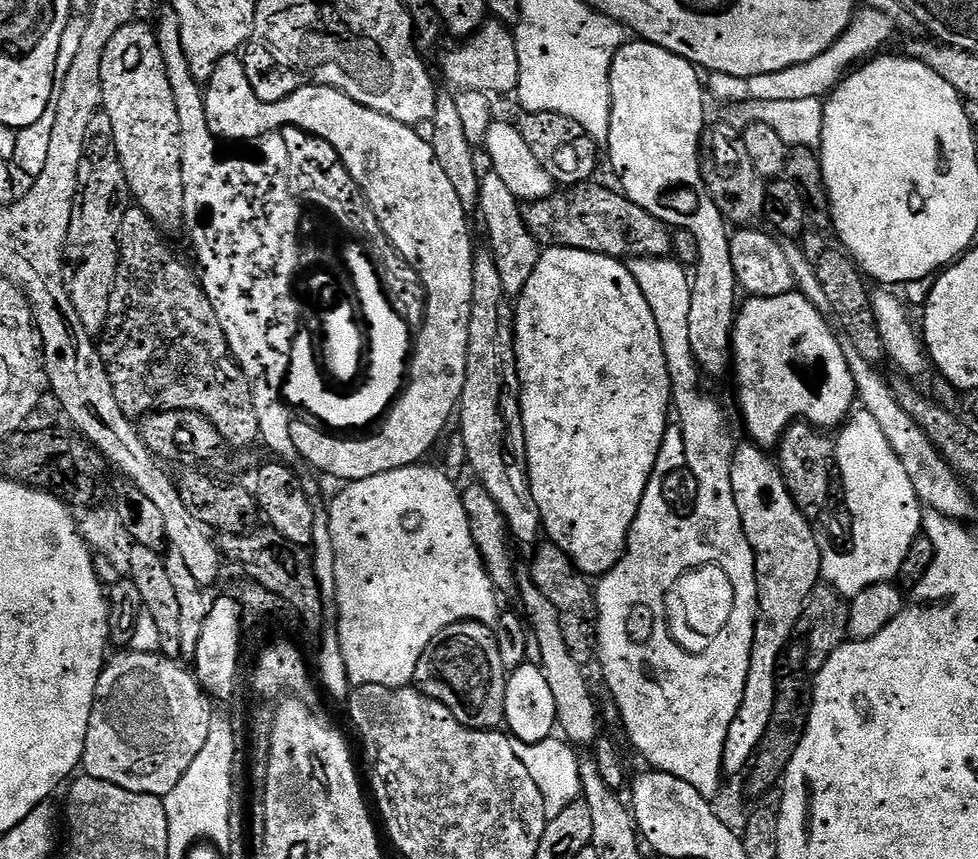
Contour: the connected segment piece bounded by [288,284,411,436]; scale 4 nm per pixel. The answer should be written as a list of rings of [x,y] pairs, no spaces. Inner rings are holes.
[[[356,284],[360,291],[360,300],[364,300],[364,316],[368,316],[368,324],[372,324],[372,364],[368,364],[368,384],[364,388],[356,388],[352,396],[331,396],[324,389],[324,376],[316,373],[316,368],[308,372],[312,376],[308,380],[292,380],[288,384],[288,396],[292,396],[292,404],[300,404],[300,408],[308,408],[308,416],[316,412],[320,420],[312,420],[316,428],[324,428],[324,432],[340,432],[340,436],[368,436],[368,432],[376,432],[380,428],[380,412],[384,412],[384,404],[392,400],[392,392],[400,385],[400,375],[404,372],[404,357],[408,355],[409,321],[396,313],[390,296],[380,296],[377,284]]]

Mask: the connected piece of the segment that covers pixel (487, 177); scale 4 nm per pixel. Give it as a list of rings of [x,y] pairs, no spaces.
[[[491,170],[485,171],[480,178],[479,212],[484,219],[484,228],[488,231],[487,247],[498,266],[502,286],[508,297],[518,298],[526,282],[530,282],[530,274],[534,274],[534,266],[538,266],[542,246],[526,226],[521,201],[517,200],[514,194],[510,194],[506,182],[502,182],[502,178],[498,178],[498,174]]]

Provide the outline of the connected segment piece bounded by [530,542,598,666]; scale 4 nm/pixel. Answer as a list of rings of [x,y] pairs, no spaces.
[[[544,542],[536,550],[536,557],[532,560],[530,579],[533,584],[538,586],[538,590],[542,590],[542,594],[546,594],[546,598],[560,612],[562,632],[566,634],[566,646],[570,646],[570,654],[574,654],[574,658],[580,665],[588,666],[591,660],[593,663],[598,652],[593,585],[581,573],[577,572],[572,564],[572,559],[558,545]]]

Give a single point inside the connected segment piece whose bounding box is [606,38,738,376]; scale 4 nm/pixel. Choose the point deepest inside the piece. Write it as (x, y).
(657, 118)

